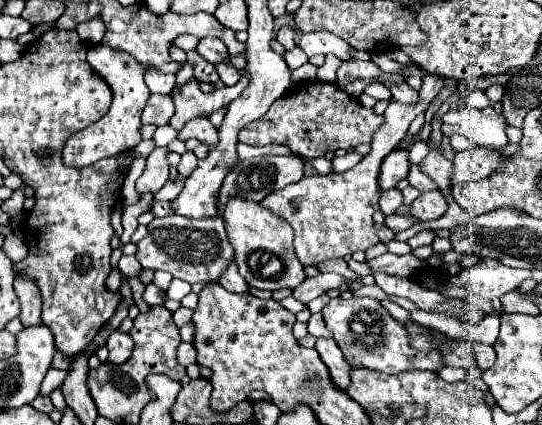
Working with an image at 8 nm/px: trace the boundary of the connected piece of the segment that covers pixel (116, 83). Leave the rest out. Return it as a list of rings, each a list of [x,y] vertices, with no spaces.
[[[96,45],[88,49],[88,63],[90,67],[112,87],[114,93],[114,101],[110,111],[96,123],[92,123],[90,127],[74,133],[62,151],[62,163],[68,167],[88,167],[94,165],[100,159],[118,155],[122,151],[132,149],[134,145],[138,145],[140,139],[140,115],[142,109],[146,105],[146,99],[150,95],[146,83],[144,83],[144,69],[140,63],[136,63],[132,57],[128,57],[122,51],[110,49],[106,45]]]

